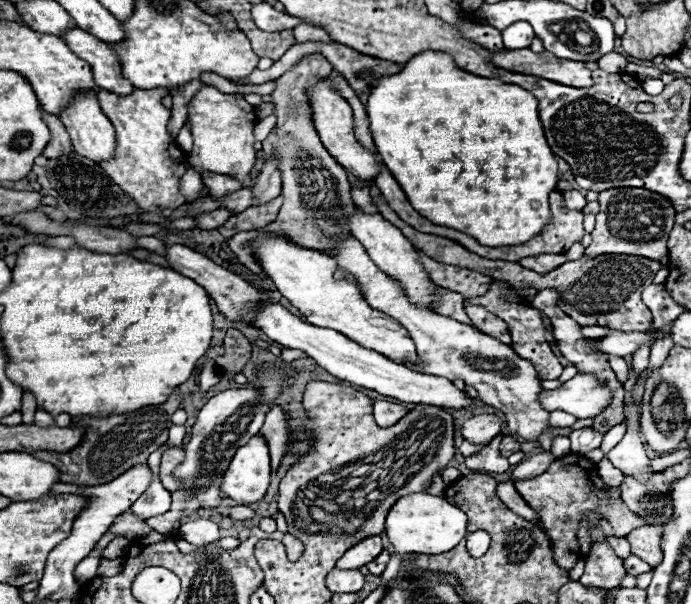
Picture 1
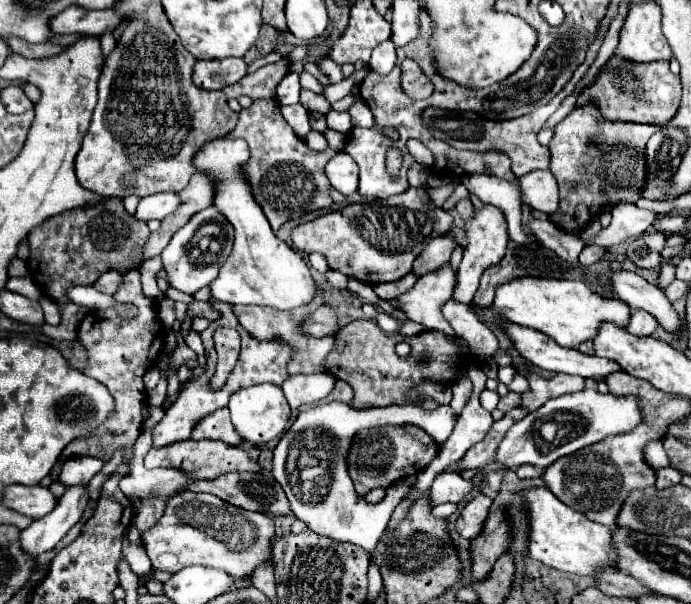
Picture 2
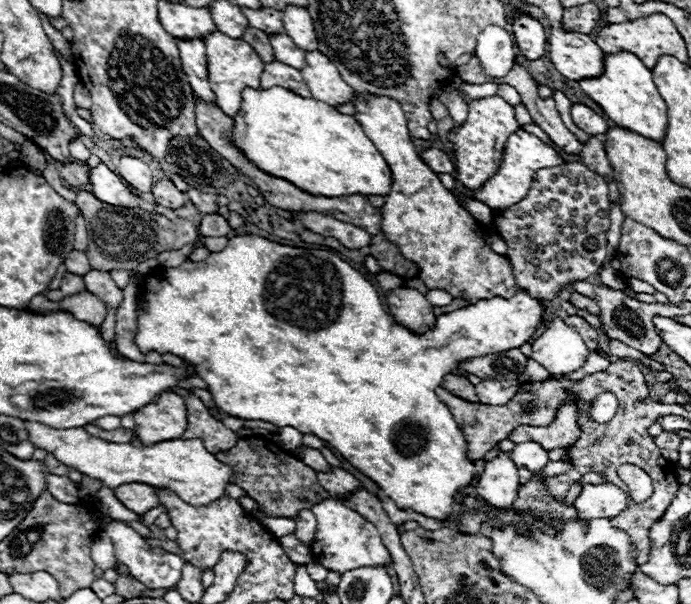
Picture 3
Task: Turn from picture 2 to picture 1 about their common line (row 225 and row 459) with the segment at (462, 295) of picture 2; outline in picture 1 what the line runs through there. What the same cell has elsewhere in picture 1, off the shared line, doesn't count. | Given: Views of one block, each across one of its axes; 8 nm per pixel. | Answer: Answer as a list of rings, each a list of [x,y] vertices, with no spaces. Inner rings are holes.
[[[498,440],[490,442],[484,450],[480,450],[478,454],[474,456],[468,456],[466,458],[466,466],[470,470],[476,470],[476,472],[488,472],[488,474],[502,474],[508,470],[508,460],[504,456],[500,456],[498,452]]]

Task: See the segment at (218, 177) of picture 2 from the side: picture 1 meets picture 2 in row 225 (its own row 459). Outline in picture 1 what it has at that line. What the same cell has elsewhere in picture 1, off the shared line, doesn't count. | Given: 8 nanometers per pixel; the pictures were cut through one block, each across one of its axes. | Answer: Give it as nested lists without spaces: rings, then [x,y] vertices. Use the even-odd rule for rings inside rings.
[[[262,436],[250,438],[250,442],[234,454],[228,470],[224,472],[220,490],[238,504],[252,504],[264,498],[270,484],[270,456]]]

